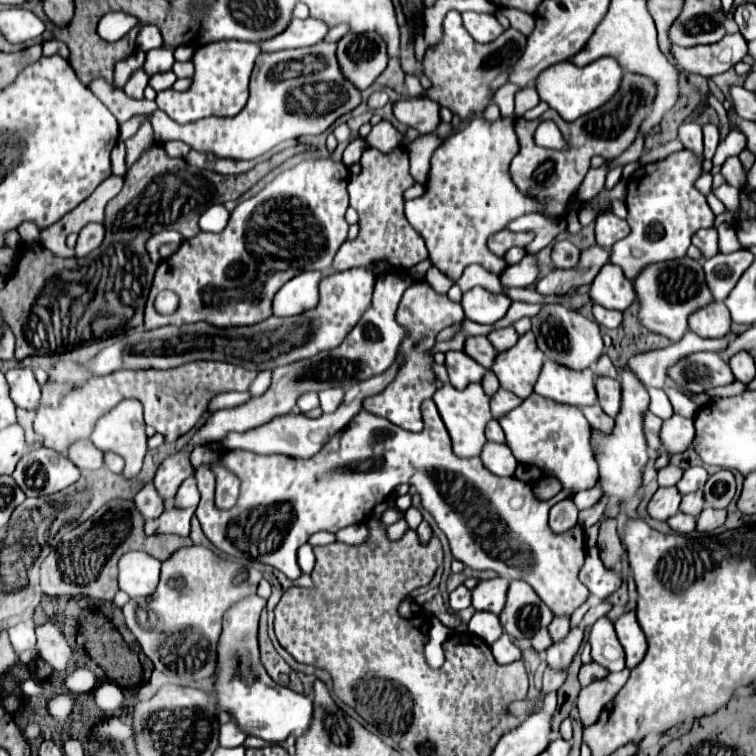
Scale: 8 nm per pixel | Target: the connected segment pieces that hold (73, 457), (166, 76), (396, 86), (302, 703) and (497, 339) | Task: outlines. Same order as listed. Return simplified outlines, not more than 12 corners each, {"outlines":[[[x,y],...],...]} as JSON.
{"outlines":[[[88,439],[70,445],[68,459],[78,469],[96,471],[104,453]],[[172,71],[152,75],[148,85],[158,93],[170,89],[176,75]],[[390,59],[378,77],[382,87],[406,93],[400,59]],[[266,601],[226,611],[218,645],[218,705],[242,731],[282,743],[306,733],[312,699],[260,665]],[[514,327],[492,331],[488,335],[494,349],[502,353],[518,343]]]}

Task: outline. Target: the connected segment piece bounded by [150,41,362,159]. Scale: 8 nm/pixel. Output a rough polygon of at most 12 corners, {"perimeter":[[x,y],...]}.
{"perimeter":[[336,43],[260,53],[236,117],[178,125],[156,141],[256,159],[324,133],[360,103]]}

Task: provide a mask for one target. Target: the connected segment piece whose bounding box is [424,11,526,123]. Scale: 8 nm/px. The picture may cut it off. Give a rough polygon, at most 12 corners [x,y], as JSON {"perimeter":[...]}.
{"perimeter":[[458,11],[424,53],[428,97],[470,121],[492,103],[526,37],[478,43]]}

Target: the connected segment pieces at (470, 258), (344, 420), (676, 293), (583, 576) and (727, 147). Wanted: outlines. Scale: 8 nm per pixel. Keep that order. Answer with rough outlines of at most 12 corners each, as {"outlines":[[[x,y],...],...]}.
{"outlines":[[[474,117],[432,153],[406,219],[456,281],[500,275],[486,239],[544,209],[508,167],[512,117]],[[400,363],[356,383],[330,415],[288,413],[228,435],[226,449],[310,459],[388,387]],[[690,257],[646,267],[640,323],[672,341],[712,303]],[[590,549],[580,581],[606,599],[620,587],[620,573],[606,569]],[[738,129],[728,131],[720,141],[712,163],[724,165],[746,147]]]}

